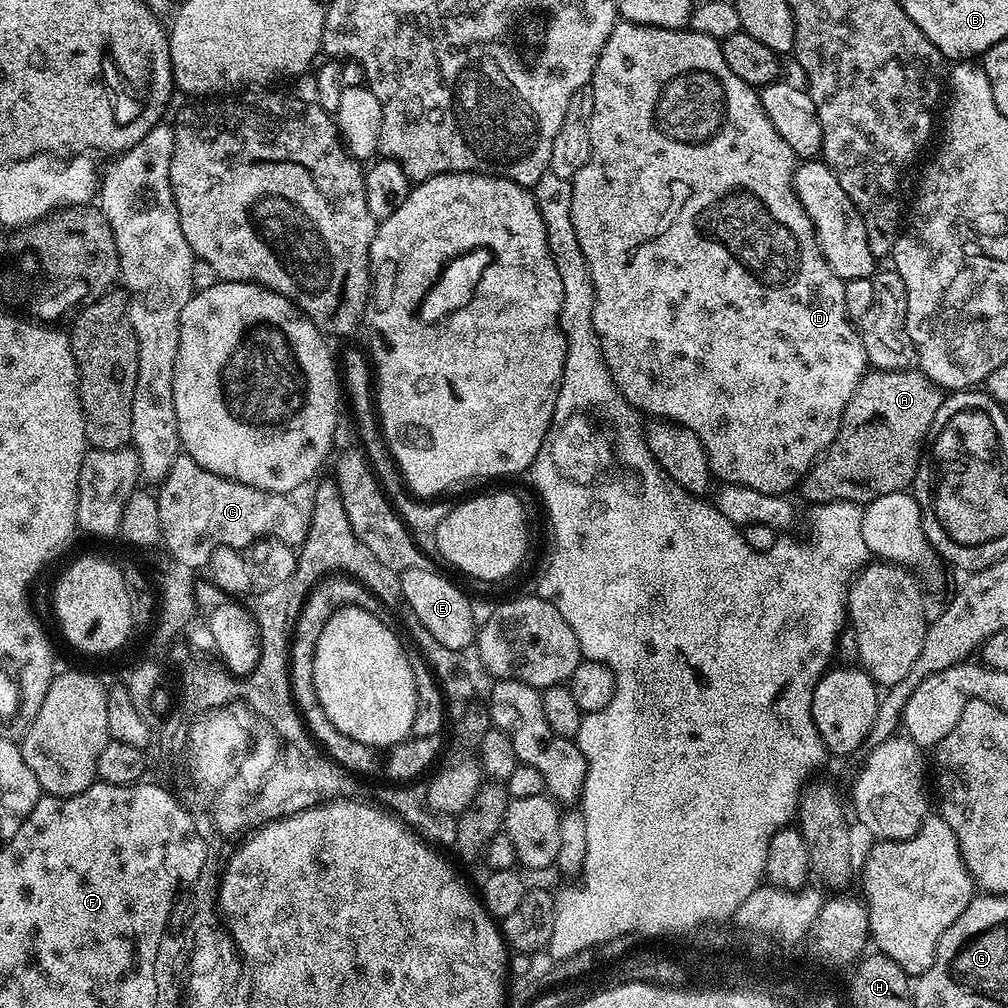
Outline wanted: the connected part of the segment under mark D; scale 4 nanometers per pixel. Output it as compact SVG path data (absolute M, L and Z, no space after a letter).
M621 19L614 26L614 30L610 30L610 38L606 38L606 46L602 46L592 75L590 87L594 94L594 106L590 114L590 158L586 162L586 166L582 166L582 170L578 170L578 174L574 174L571 178L570 218L574 218L574 234L578 234L578 246L582 246L582 254L586 254L586 262L594 282L594 310L592 311L594 330L598 334L604 361L618 390L627 398L629 404L641 413L649 412L649 417L663 418L665 421L672 421L693 431L701 440L705 454L708 456L711 475L717 481L750 486L750 490L758 490L762 494L784 496L792 487L793 491L803 481L804 477L811 472L813 464L819 460L820 455L834 442L834 438L838 434L838 426L842 422L842 414L846 410L846 402L850 402L850 398L859 388L860 380L864 377L869 362L866 358L866 350L860 341L859 331L844 310L846 306L844 281L838 278L838 274L834 274L832 265L826 262L820 249L820 243L816 240L816 232L812 228L810 218L798 198L796 187L792 184L792 179L796 177L798 157L792 153L790 146L786 146L782 134L778 134L778 130L774 130L774 122L770 122L770 118L766 118L759 91L751 88L746 82L742 82L742 78L738 78L738 74L734 74L734 70L730 70L730 66L726 66L720 46L721 41L710 38L706 34L698 34L687 27L659 28Z

